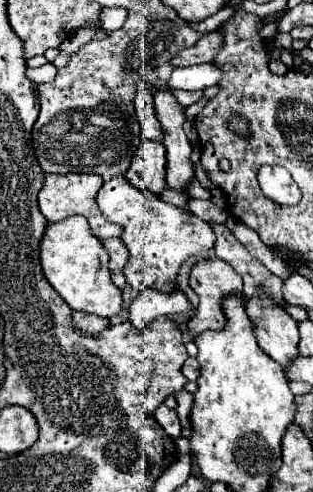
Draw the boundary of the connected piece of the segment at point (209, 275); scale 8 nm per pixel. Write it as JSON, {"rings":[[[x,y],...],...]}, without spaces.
{"rings":[[[209,258],[203,262],[197,262],[191,268],[189,274],[189,284],[195,290],[195,294],[199,296],[199,306],[197,306],[197,316],[193,320],[189,320],[189,336],[195,338],[197,334],[201,334],[203,330],[221,330],[225,326],[225,316],[221,310],[221,300],[227,294],[243,294],[243,282],[239,278],[239,274],[235,274],[235,270],[231,268],[229,262],[223,262],[219,258]]]}

